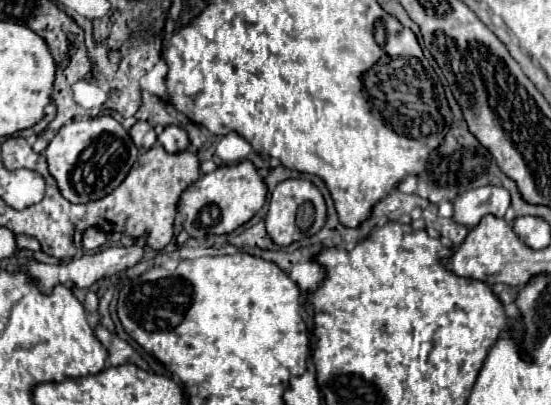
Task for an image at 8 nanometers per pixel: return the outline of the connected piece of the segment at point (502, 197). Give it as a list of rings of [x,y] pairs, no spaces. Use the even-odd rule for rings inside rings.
[[[481,186],[477,190],[467,190],[459,194],[457,200],[453,200],[453,220],[457,224],[463,224],[467,228],[477,226],[485,214],[493,214],[497,218],[503,218],[507,208],[511,206],[509,192],[501,186]]]

